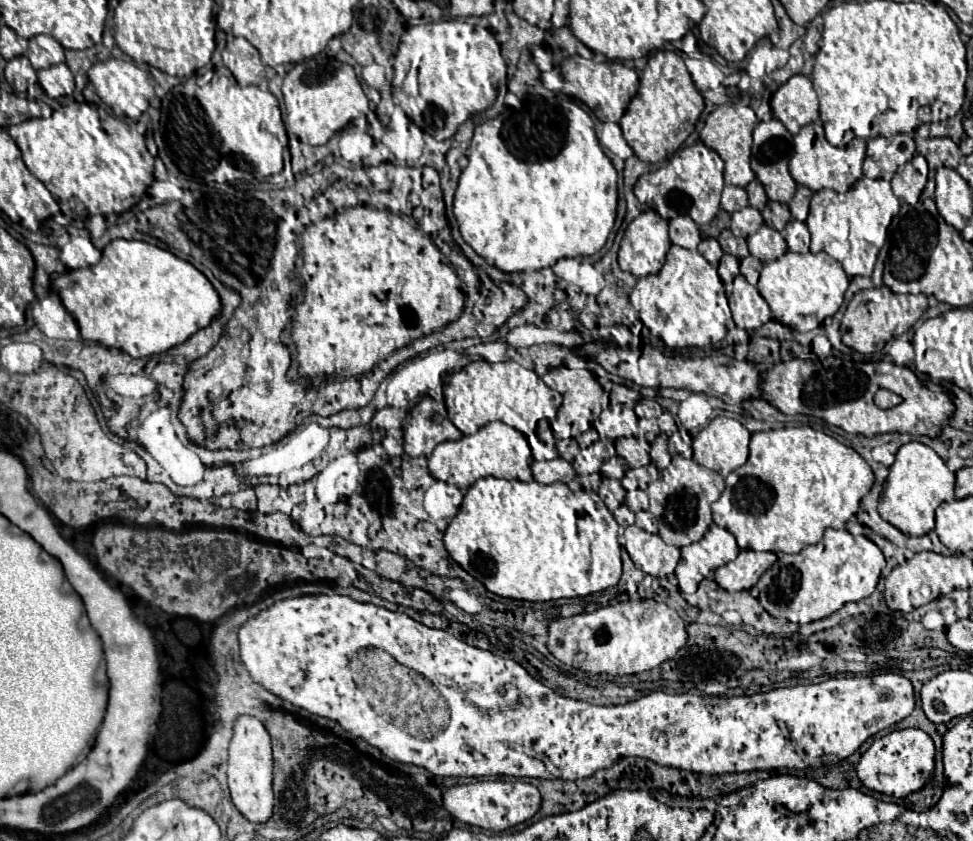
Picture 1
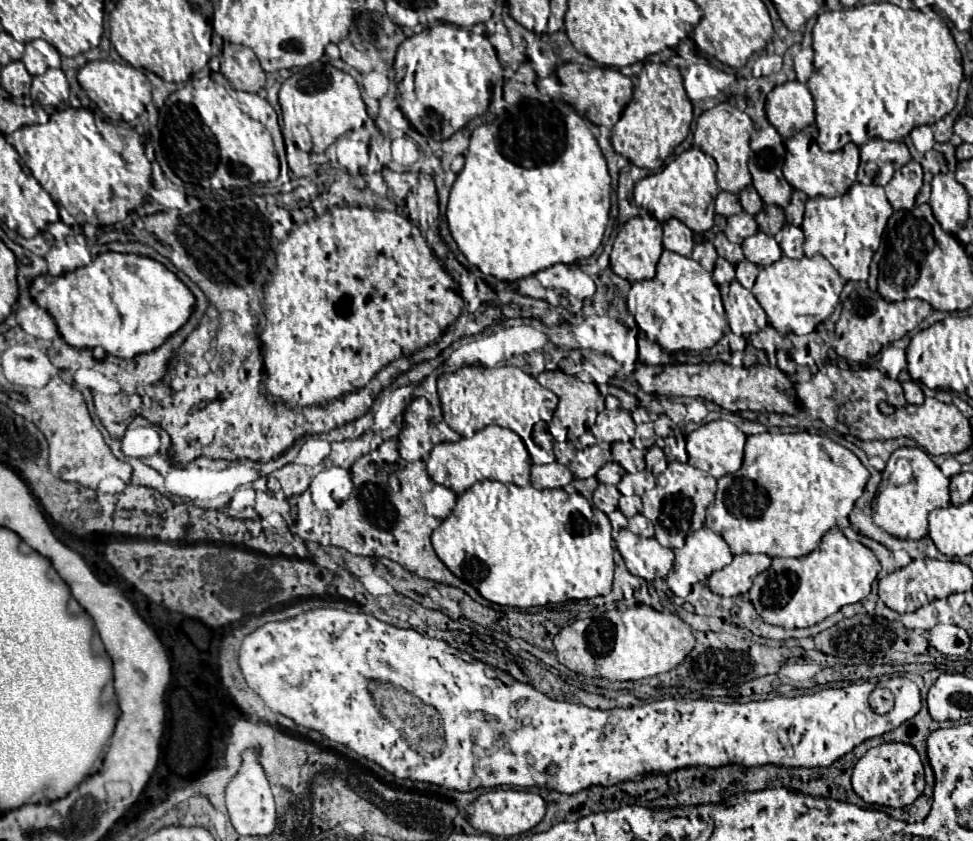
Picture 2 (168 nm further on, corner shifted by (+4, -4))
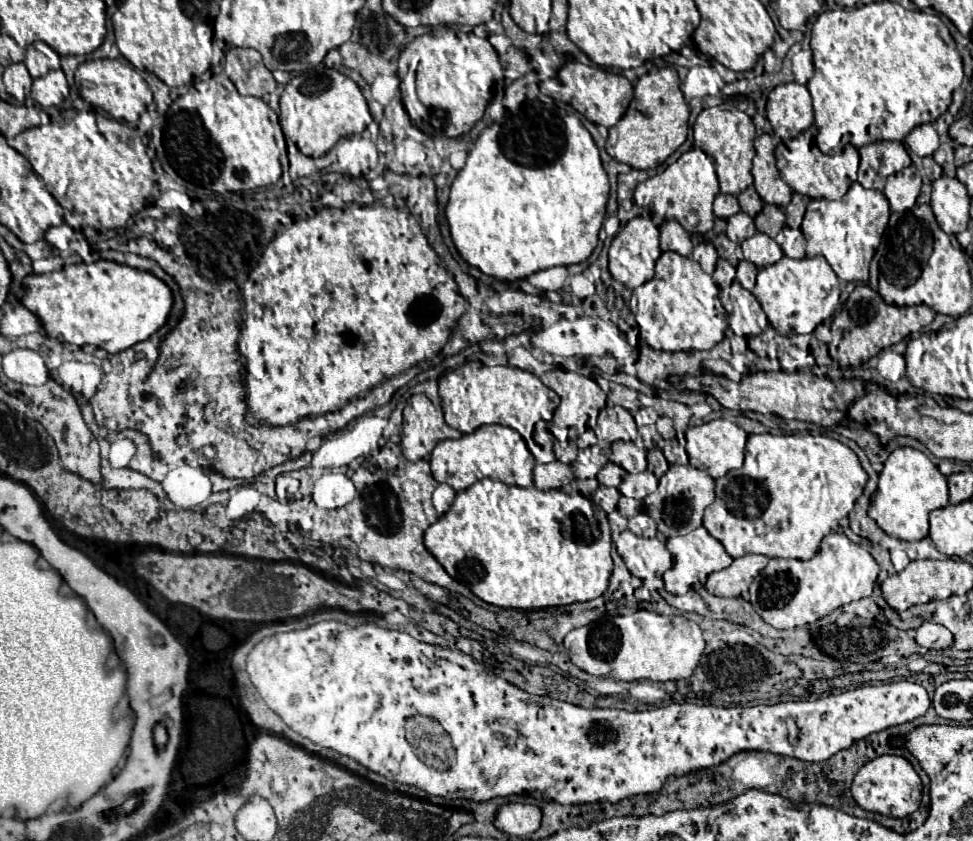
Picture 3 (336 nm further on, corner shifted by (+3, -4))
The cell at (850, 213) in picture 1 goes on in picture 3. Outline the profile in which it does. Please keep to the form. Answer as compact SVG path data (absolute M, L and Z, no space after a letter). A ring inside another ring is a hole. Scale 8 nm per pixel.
M853 182L839 200L811 200L801 224L805 234L806 257L823 256L843 282L867 282L869 262L889 222L889 202L879 190L867 190Z

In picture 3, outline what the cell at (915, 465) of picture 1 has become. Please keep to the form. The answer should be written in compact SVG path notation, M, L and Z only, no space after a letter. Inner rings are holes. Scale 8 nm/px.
M897 448L885 462L879 474L879 486L871 496L869 516L891 538L921 540L929 534L929 512L945 508L949 504L947 480L937 466L915 448Z

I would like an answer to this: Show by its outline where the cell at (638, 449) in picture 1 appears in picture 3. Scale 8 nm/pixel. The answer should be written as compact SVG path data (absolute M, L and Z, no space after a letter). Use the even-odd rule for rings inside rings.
M637 429L637 438L630 441L617 440L611 443L613 463L621 466L628 473L636 474L647 468L647 450Z

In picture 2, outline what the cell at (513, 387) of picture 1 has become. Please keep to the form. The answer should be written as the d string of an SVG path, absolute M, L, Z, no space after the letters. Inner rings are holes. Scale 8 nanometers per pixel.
M464 366L456 372L442 374L438 378L438 396L446 424L464 438L496 424L514 430L522 440L530 440L534 424L538 420L549 423L559 402L556 394L540 386L536 378L516 366Z

